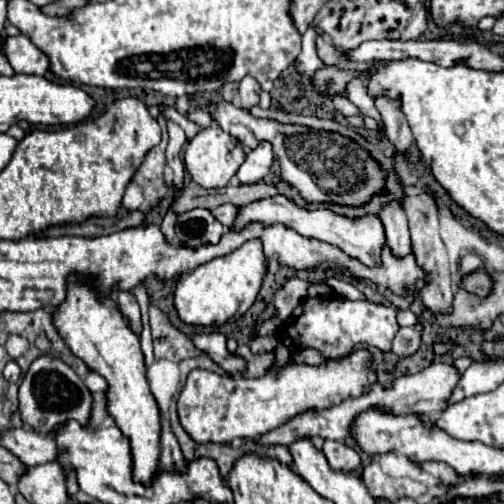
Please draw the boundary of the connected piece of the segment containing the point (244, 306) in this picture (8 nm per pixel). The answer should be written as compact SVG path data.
M257 238L245 242L231 254L201 264L187 276L181 276L175 286L173 304L179 320L193 326L213 326L213 324L221 326L235 312L237 312L236 318L240 317L254 304L265 272L267 272L267 260L263 258L263 244Z

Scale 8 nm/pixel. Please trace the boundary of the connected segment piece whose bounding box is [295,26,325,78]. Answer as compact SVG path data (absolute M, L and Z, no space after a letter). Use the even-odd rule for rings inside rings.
M315 26L307 28L307 32L303 34L303 50L295 60L295 72L299 72L301 76L307 76L307 78L315 76L315 72L319 68L325 68L325 64L321 62L321 58L315 52L315 36L317 36L315 30L317 30Z

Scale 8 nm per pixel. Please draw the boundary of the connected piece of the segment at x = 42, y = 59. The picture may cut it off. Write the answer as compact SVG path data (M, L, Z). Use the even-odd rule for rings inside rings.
M25 34L15 38L7 38L3 52L7 54L11 66L19 74L37 74L45 76L49 72L49 58L43 50L39 50Z

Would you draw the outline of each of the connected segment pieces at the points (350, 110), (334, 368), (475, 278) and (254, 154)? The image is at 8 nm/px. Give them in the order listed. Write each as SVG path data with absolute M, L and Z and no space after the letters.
M333 94L333 96L327 96L331 102L333 102L333 108L343 114L343 116L353 116L353 114L359 114L359 110L341 94Z
M367 348L319 366L289 364L279 374L265 374L261 378L223 378L209 370L193 370L177 400L177 412L181 426L195 442L229 444L235 438L255 438L275 430L295 414L331 408L347 398L357 398L375 382L377 370L373 368L373 354Z
M481 266L469 274L461 274L463 280L463 290L467 294L475 294L475 296L487 296L493 288L493 278L487 274L487 270Z
M259 142L259 146L255 150L251 150L245 158L245 162L241 164L237 176L241 180L241 184L253 184L259 178L263 178L273 162L273 148L269 142Z

